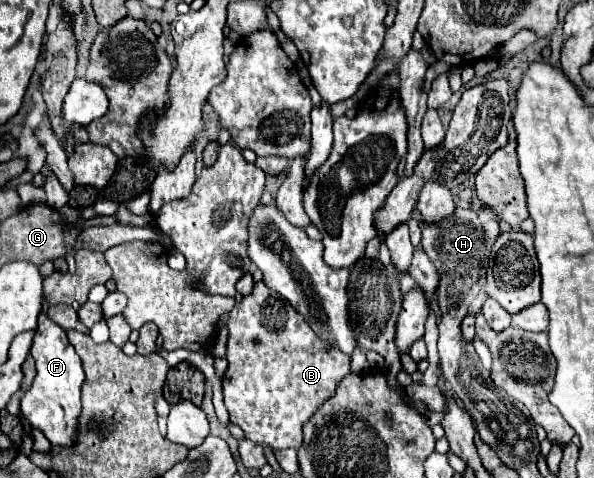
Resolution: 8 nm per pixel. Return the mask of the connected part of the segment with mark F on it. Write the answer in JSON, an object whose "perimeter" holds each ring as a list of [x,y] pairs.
{"perimeter":[[[44,312],[38,318],[40,326],[34,332],[30,356],[36,360],[36,378],[22,396],[20,410],[32,424],[44,432],[54,446],[70,446],[76,440],[76,418],[80,414],[80,386],[84,382],[82,360],[66,338],[66,330],[56,326]]]}

